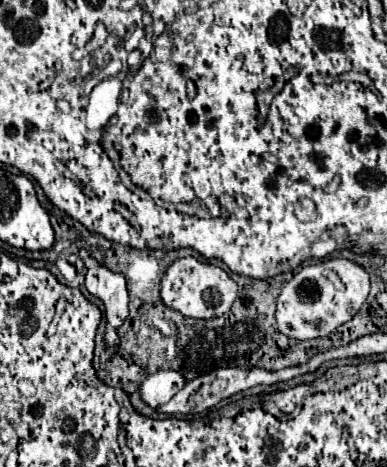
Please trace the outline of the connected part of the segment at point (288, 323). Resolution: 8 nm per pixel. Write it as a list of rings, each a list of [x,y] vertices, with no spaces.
[[[334,258],[306,266],[282,288],[278,296],[276,306],[278,330],[284,336],[296,340],[324,338],[358,314],[364,300],[368,298],[368,292],[370,292],[368,272],[346,258]]]

